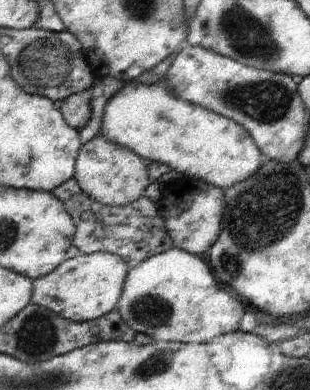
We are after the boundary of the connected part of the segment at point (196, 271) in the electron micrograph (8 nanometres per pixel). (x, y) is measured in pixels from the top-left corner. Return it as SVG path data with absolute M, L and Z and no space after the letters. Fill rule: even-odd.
M175 247L130 265L117 302L117 312L136 333L179 343L201 344L239 330L239 321L248 309L244 301L218 285L206 258Z

